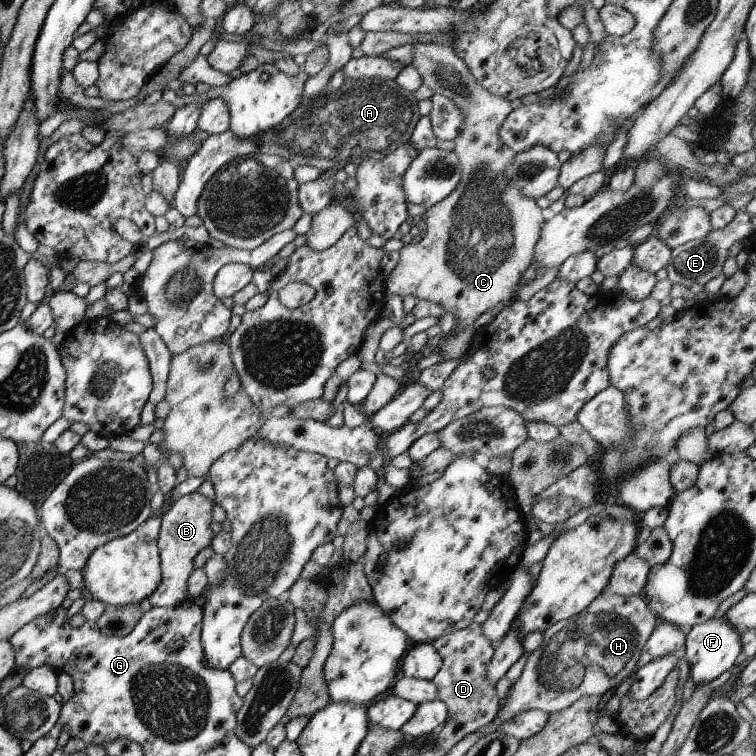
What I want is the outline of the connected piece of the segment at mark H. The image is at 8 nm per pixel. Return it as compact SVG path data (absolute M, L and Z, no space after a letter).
M606 590L599 593L580 613L542 631L541 644L527 656L495 722L501 725L525 710L556 713L571 706L577 698L600 697L617 687L637 669L641 649L658 622L642 594L619 596Z

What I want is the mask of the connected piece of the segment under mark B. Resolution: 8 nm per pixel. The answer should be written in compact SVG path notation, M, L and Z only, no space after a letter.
M193 491L177 498L163 513L156 542L159 550L161 582L153 590L153 594L148 596L149 604L152 607L173 608L190 599L187 594L187 578L193 570L193 558L201 548L209 546L209 542L214 536L209 528L213 505L212 500Z

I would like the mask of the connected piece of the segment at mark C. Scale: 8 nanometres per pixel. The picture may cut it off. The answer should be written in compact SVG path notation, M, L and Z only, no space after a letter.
M413 42L409 44L412 47L411 66L417 70L421 76L423 85L428 86L433 93L445 95L451 103L457 106L457 110L463 114L463 126L453 139L455 146L453 152L459 160L461 172L459 172L459 182L455 190L444 198L441 202L426 208L423 215L426 230L425 235L415 244L408 243L399 250L397 264L390 271L387 279L384 279L385 295L397 294L405 296L411 294L418 300L426 300L437 304L443 312L453 314L455 318L454 328L448 332L445 338L439 340L437 344L437 353L443 355L443 360L459 360L468 354L471 338L475 336L476 330L473 329L473 323L477 318L487 310L497 305L504 307L513 304L513 301L527 301L534 293L544 288L557 275L557 268L541 268L536 271L535 277L522 284L519 289L520 278L523 272L531 264L533 258L533 249L538 234L544 221L541 215L541 209L531 198L521 194L515 186L512 185L512 179L507 174L507 168L511 164L514 152L499 140L499 126L505 120L505 117L511 112L509 101L504 98L497 98L489 94L485 88L481 88L473 80L463 60L455 53L452 47L445 44L433 44L433 42Z

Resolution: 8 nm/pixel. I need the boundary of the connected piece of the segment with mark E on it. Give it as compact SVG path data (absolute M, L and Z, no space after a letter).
M745 208L736 210L735 216L731 219L731 222L725 226L722 230L710 231L707 236L702 239L692 240L681 244L673 248L671 251L669 260L664 266L666 270L666 278L670 280L672 284L681 284L685 288L689 288L692 284L699 284L704 286L709 280L713 279L721 272L723 262L728 257L728 249L737 240L743 238L753 238L754 232L751 228L751 222L749 222L750 215L745 212Z

